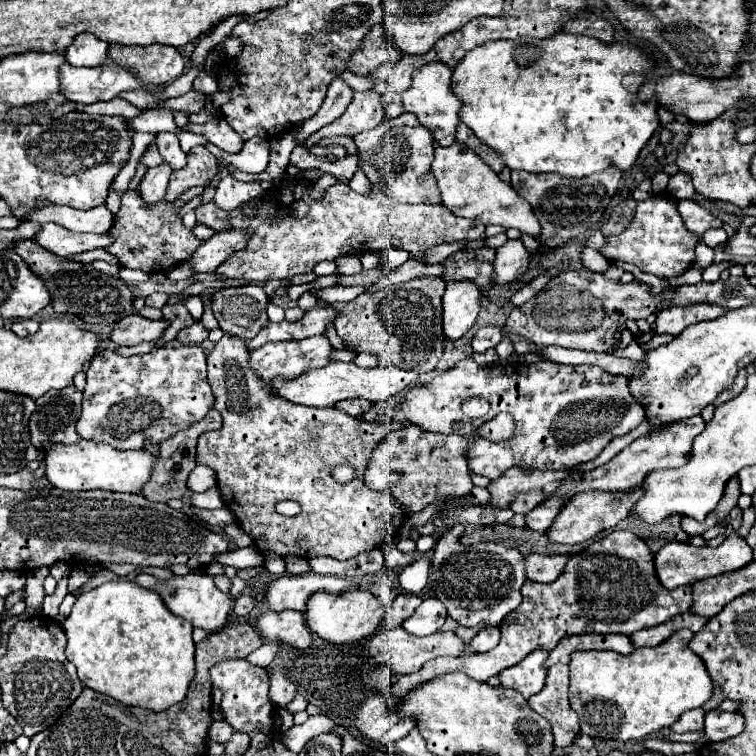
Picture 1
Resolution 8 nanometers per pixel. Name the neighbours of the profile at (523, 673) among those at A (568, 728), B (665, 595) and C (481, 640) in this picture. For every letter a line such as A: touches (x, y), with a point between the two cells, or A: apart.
A: touches (543, 685)
B: touches (523, 658)
C: apart

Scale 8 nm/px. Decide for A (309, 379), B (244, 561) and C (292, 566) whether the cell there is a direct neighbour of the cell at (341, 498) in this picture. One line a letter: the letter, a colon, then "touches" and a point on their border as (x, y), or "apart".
A: touches (298, 403)
B: touches (258, 551)
C: touches (297, 556)

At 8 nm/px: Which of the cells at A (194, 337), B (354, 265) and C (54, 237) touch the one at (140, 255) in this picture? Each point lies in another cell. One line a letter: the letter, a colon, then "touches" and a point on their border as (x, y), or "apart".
A: apart
B: apart
C: touches (112, 237)

